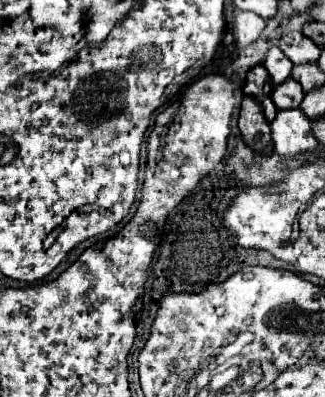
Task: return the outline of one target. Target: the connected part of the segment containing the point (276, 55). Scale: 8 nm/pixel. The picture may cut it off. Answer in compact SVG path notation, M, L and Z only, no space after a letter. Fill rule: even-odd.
M272 46L268 56L266 56L264 68L268 70L274 84L282 84L282 82L286 82L286 78L290 78L292 62L284 56L284 52L278 46Z

